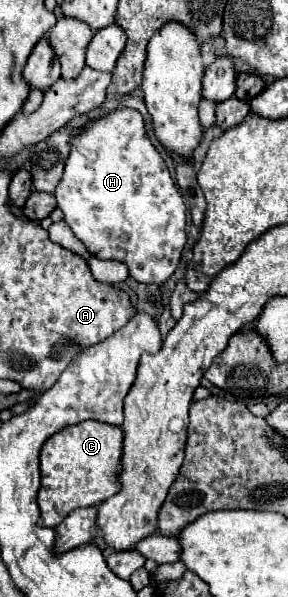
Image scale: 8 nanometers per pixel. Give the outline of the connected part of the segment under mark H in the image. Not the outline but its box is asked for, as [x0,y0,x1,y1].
[54,109,186,285]

